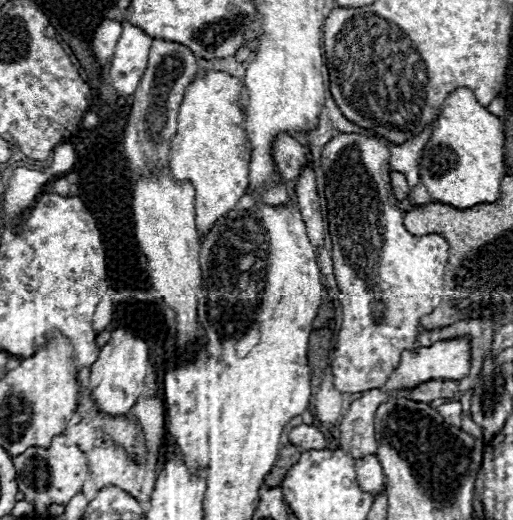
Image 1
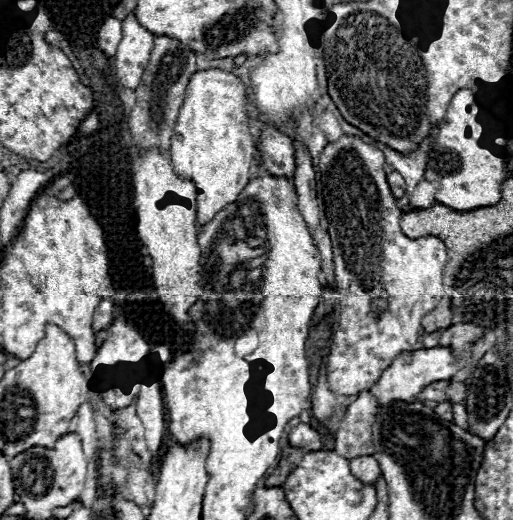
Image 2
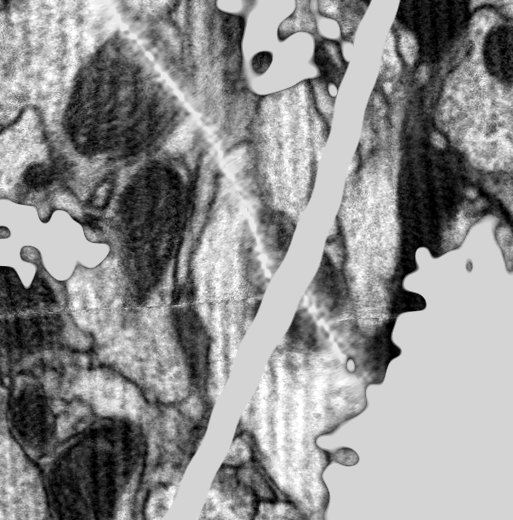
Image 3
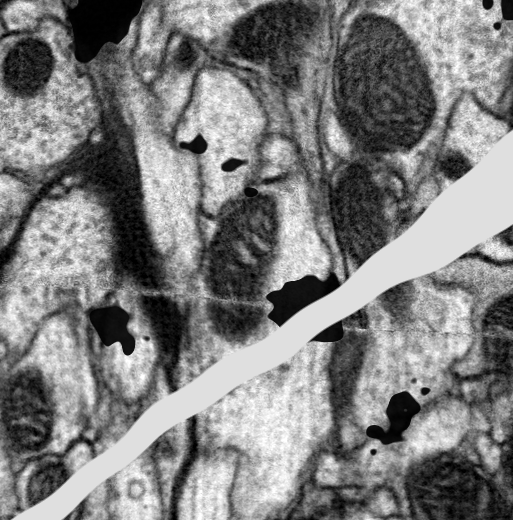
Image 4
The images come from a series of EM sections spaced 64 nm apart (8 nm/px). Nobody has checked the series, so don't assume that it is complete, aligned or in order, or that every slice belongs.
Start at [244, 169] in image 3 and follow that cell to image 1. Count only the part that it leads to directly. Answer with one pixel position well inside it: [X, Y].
[290, 159]

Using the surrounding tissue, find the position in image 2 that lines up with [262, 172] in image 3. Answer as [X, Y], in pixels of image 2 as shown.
[246, 156]

